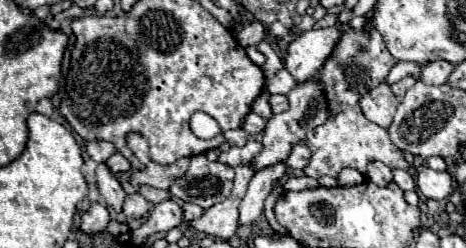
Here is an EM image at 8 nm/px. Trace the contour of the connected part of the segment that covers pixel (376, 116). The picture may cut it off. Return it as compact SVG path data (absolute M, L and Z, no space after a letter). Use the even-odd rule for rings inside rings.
M381 83L381 85L377 85L375 89L371 89L371 91L359 101L359 105L361 105L363 115L365 115L369 121L381 125L383 129L389 129L389 125L393 123L393 115L395 115L395 109L397 109L399 101L397 101L397 97L393 95L393 91L389 89L389 85Z

